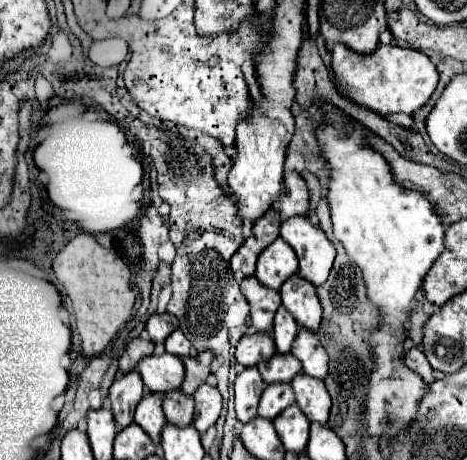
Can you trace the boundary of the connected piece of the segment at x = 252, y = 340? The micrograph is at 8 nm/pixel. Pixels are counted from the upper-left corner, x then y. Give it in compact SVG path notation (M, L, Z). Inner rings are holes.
M247 333L235 345L235 357L243 367L267 361L275 353L275 343L269 333Z

